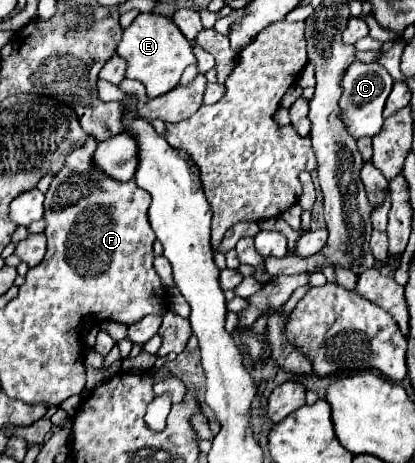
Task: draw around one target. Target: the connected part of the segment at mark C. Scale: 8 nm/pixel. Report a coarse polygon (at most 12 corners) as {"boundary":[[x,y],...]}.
{"boundary":[[353,62],[343,76],[341,118],[351,136],[375,136],[393,78]]}

